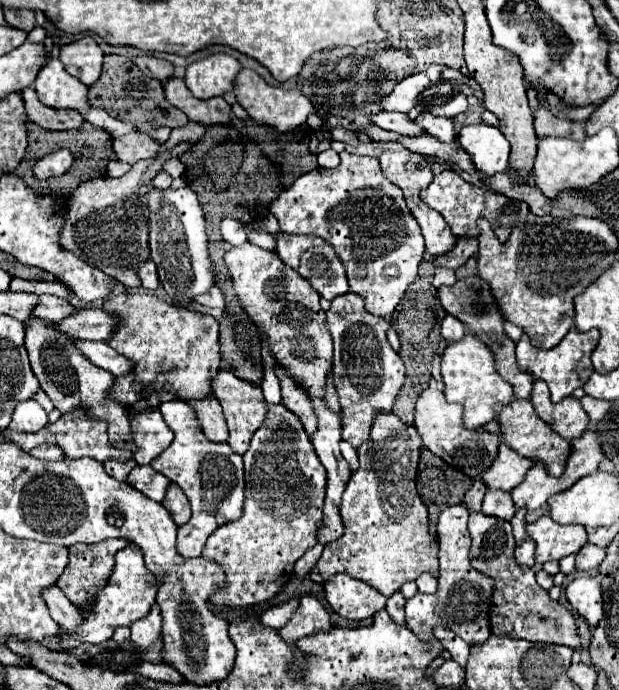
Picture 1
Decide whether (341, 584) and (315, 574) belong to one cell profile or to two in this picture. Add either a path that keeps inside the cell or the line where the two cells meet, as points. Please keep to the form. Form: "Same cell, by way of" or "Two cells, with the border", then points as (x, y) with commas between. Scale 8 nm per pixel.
Two cells, with the border (322, 583), (329, 581), (338, 573), (350, 574), (352, 577), (360, 579), (361, 582), (371, 585), (374, 589), (380, 590), (380, 593), (387, 598)

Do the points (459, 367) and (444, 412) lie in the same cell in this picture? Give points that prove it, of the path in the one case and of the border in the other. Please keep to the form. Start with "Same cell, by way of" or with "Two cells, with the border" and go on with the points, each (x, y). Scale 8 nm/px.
Two cells, with the border (441, 388), (446, 396), (446, 401), (458, 404), (463, 408), (463, 424), (466, 429), (480, 430), (482, 428)

